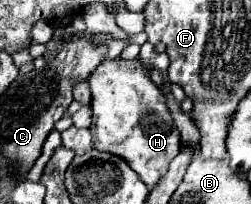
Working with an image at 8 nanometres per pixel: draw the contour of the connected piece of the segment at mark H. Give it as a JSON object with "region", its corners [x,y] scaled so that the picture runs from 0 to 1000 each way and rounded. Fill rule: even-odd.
{"region":[[[426,294],[363,363],[363,539],[371,539],[371,716],[402,745],[442,745],[506,784],[586,922],[665,853],[681,784],[721,735],[721,667],[689,608],[649,451],[578,363],[586,333],[538,294]]]}

